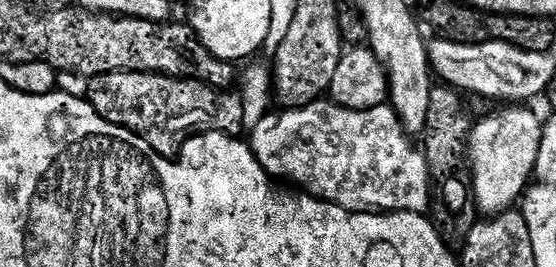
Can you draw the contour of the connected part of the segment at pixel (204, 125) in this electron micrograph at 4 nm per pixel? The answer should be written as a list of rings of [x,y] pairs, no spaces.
[[[106,73],[90,78],[89,100],[109,123],[136,133],[155,151],[178,154],[183,142],[196,133],[244,132],[245,107],[238,92],[214,89],[200,81],[180,81],[157,73]]]

